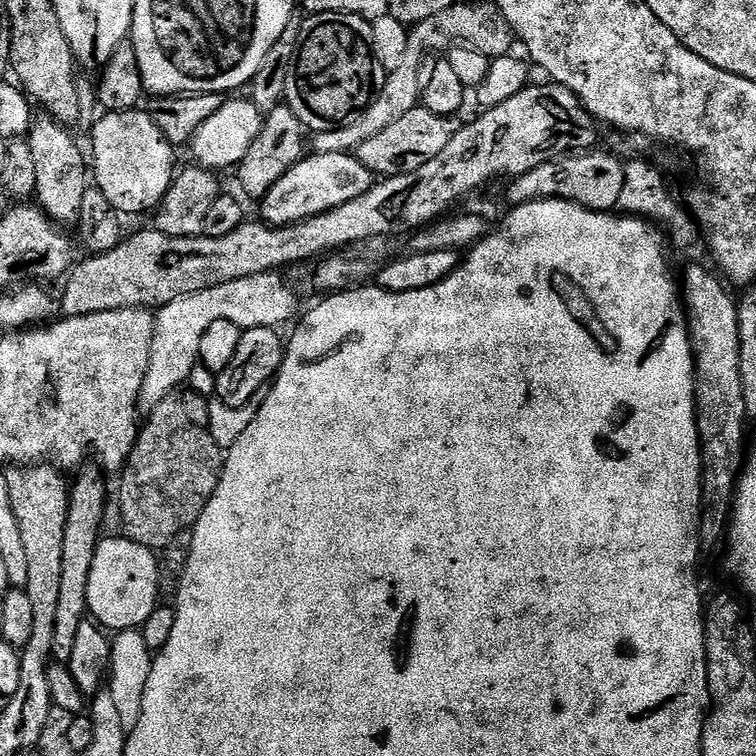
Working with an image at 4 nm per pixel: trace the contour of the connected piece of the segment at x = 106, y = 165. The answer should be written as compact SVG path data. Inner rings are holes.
M147 111L107 112L101 117L92 130L92 152L90 148L96 187L121 215L153 211L159 207L175 176L175 147Z

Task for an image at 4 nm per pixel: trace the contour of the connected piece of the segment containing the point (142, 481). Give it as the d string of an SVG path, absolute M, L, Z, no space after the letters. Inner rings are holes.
M169 398L154 406L147 413L145 422L139 429L136 445L128 456L128 462L122 469L120 480L120 524L122 534L128 539L138 542L138 546L146 546L153 550L162 550L178 534L191 529L202 514L202 510L210 502L214 490L220 481L220 470L224 467L225 453L208 432L207 428L194 426L186 414L183 399Z

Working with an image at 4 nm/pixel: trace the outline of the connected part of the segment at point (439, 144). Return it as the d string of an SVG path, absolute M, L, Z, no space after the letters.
M418 106L410 110L410 114L398 118L398 122L386 126L386 130L374 134L374 138L366 138L366 142L356 148L354 155L358 162L362 162L362 166L366 166L366 170L372 172L373 177L409 176L414 174L414 170L426 166L426 162L434 162L434 158L446 150L457 127L453 117L430 114L430 110Z

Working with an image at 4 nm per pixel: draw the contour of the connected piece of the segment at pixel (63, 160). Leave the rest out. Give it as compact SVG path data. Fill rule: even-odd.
M40 114L33 119L26 137L30 154L34 154L34 170L38 177L35 203L55 224L61 226L75 225L78 206L82 206L82 197L90 187L90 164L85 149L83 152L68 132L71 131L52 116Z

